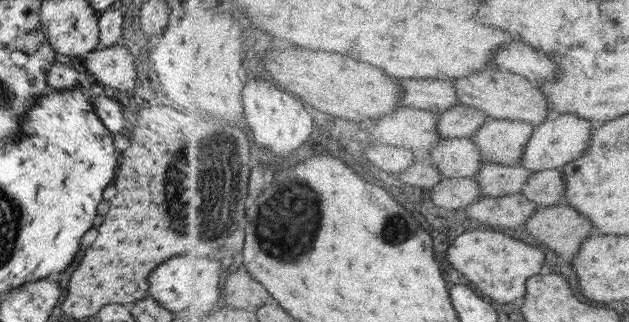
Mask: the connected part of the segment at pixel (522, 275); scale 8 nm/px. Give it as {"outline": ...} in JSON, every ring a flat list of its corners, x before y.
{"outline":[[499,229,465,232,447,250,448,260,468,280,472,280,486,294,485,298,500,305,520,303,527,295,527,280,540,274,540,266,546,262,546,254,538,245,530,245,503,234]]}

